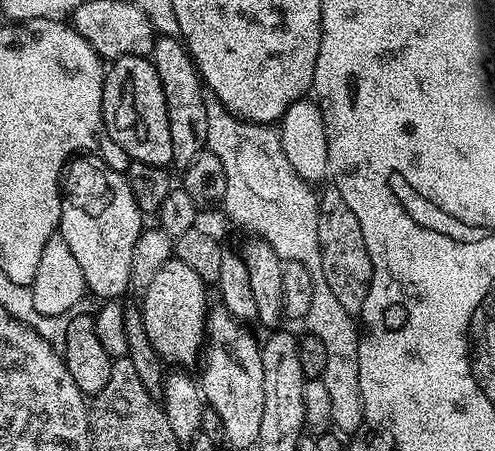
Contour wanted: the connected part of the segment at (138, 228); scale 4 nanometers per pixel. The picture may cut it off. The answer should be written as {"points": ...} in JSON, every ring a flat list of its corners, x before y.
{"points":[[106,165,98,166,77,172,68,183,66,180,65,190,61,195,61,217,57,231,63,236,65,245,69,245,77,265,81,265,87,291,95,294,99,301,115,301,123,297,119,295,125,294,131,287,133,249,137,249,137,237,145,229,145,216,133,197,133,189,129,189,126,174,113,171]]}

